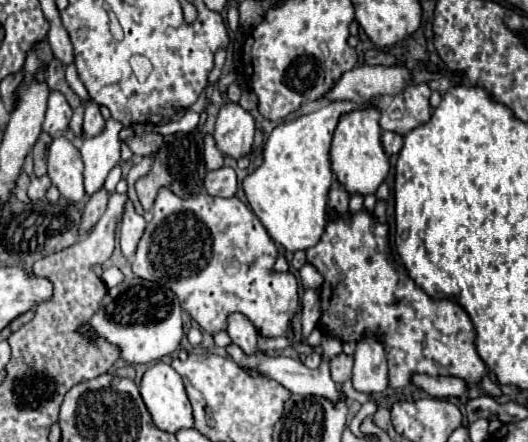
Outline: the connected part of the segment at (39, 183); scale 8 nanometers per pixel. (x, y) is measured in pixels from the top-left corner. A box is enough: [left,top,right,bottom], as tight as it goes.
[29,175,51,201]

